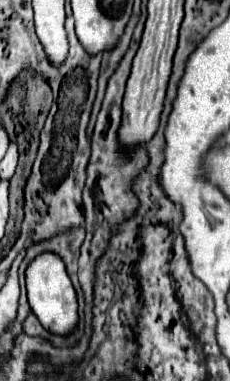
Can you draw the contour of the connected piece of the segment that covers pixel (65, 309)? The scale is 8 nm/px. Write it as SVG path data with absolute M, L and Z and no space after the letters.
M38 255L26 269L26 289L32 313L36 313L42 327L54 335L70 335L78 327L78 299L74 285L66 273L66 267L58 255Z

